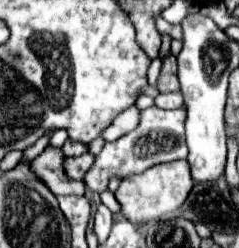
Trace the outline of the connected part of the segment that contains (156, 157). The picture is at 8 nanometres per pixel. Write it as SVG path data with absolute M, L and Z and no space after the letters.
M155 106L143 110L139 116L139 126L133 132L121 136L115 142L107 142L103 146L103 150L95 156L93 166L83 176L87 188L91 188L93 192L103 192L107 188L109 176L125 178L129 174L145 172L147 168L155 166L155 164L187 158L183 122L185 122L185 110L161 110Z

